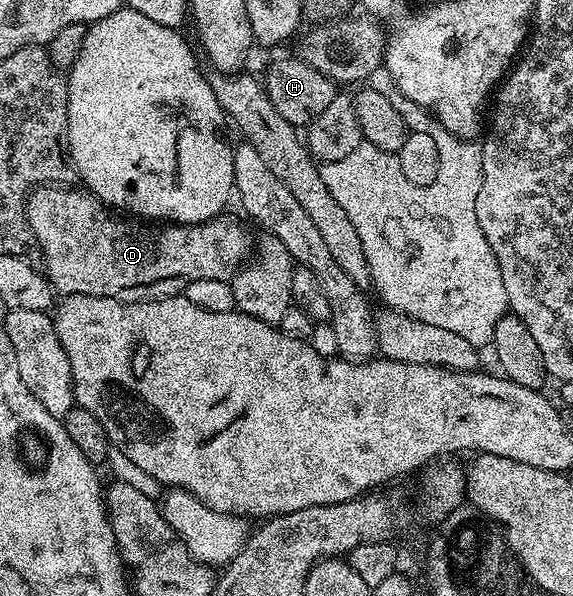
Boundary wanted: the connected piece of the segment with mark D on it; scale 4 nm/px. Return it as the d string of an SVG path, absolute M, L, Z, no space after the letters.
M44 184L32 190L27 196L27 223L31 229L34 245L37 247L37 250L39 246L40 252L43 253L44 267L42 266L42 269L45 271L45 277L52 287L58 293L60 290L60 295L70 296L72 294L80 294L81 296L101 296L102 298L112 298L118 302L145 302L149 298L169 298L178 295L189 284L193 284L193 280L221 280L222 282L226 282L234 278L239 267L248 261L249 255L252 253L252 239L247 239L247 234L243 231L242 224L237 219L230 218L230 213L224 212L218 218L211 218L208 222L193 224L192 226L144 224L139 220L128 220L126 217L116 216L108 207L103 205L100 198L96 198L94 194L86 189L71 189L75 188L68 188L63 184Z

